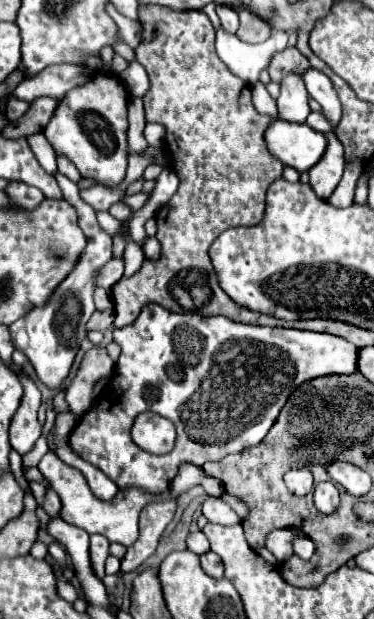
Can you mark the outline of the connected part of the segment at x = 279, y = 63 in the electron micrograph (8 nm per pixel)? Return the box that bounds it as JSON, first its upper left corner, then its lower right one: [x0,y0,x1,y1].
[269,48,309,82]

